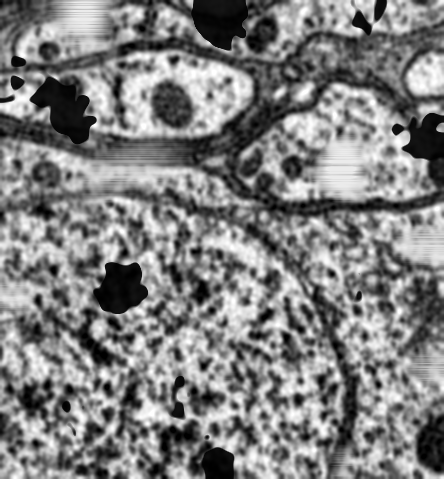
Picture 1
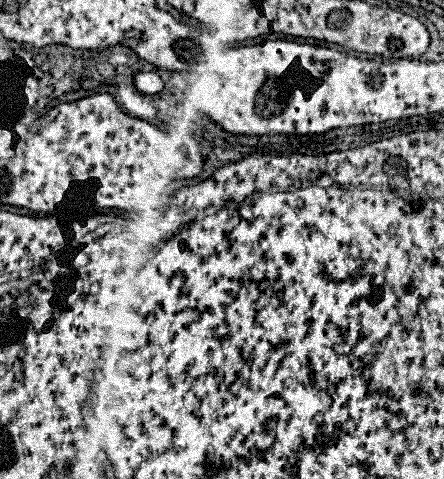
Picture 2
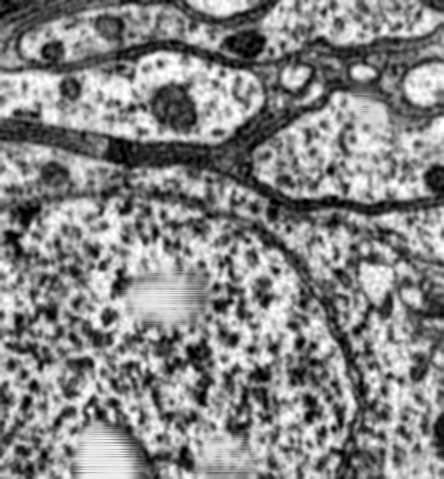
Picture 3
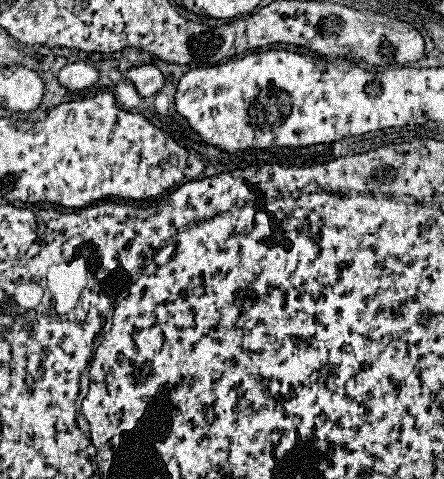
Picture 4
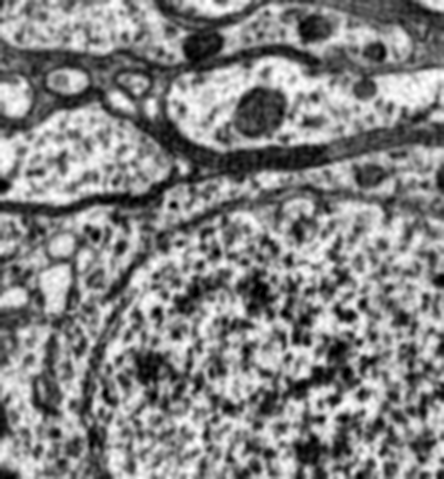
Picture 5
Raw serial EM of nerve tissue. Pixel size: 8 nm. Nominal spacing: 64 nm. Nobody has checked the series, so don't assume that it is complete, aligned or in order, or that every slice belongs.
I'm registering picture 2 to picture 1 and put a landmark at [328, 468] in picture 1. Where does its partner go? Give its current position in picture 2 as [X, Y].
[117, 460]

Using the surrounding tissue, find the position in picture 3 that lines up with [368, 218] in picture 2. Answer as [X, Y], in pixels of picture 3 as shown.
[78, 226]

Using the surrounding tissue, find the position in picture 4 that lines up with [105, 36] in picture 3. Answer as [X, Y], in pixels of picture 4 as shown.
[338, 36]

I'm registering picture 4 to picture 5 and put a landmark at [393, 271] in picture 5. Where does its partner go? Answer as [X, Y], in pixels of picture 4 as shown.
[384, 273]

